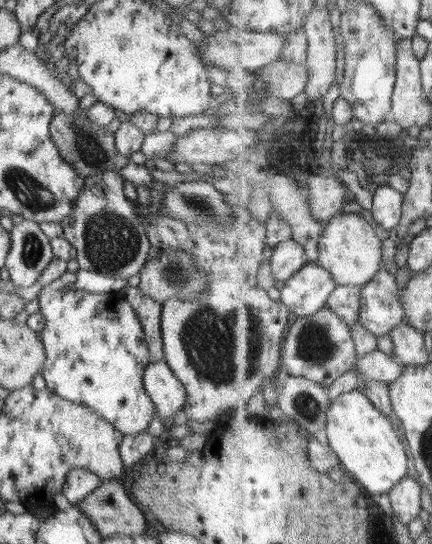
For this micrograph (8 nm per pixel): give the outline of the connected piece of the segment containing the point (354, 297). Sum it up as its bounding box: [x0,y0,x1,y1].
[329,285,363,325]

